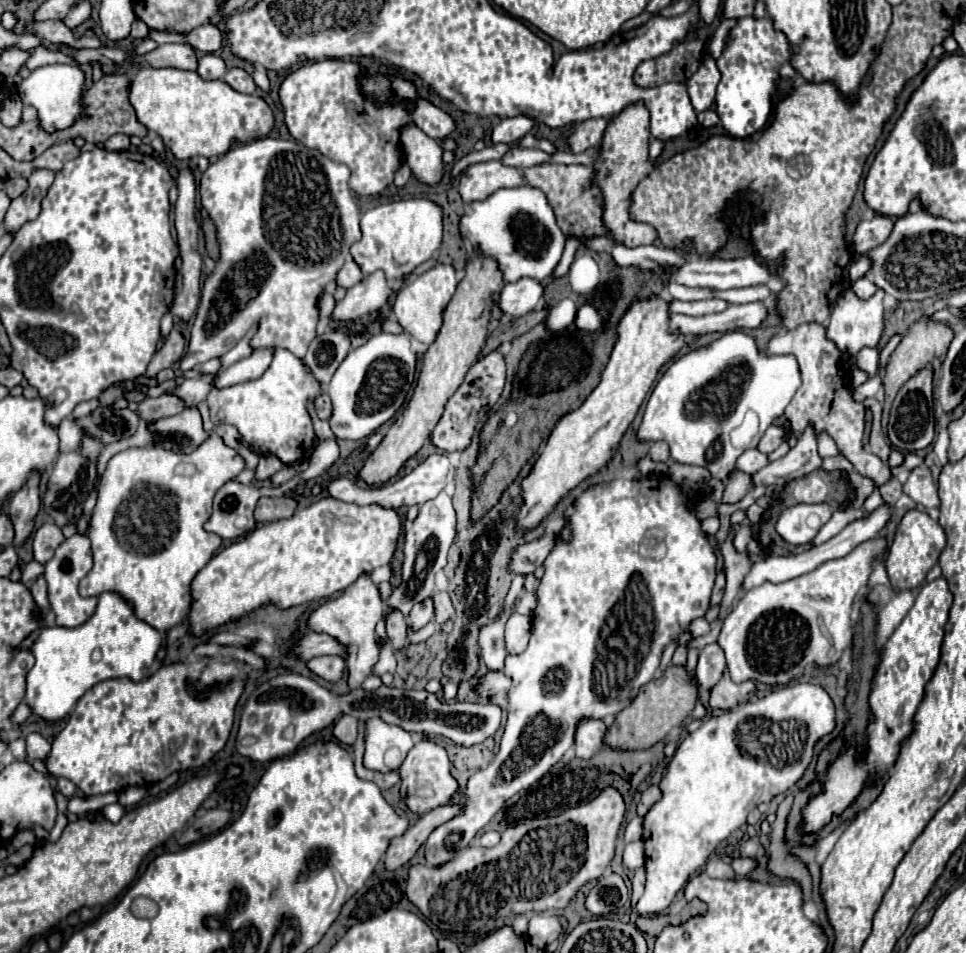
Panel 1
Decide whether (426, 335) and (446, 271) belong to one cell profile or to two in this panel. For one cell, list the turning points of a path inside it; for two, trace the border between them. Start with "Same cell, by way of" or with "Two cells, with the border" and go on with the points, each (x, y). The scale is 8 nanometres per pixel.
Same cell, by way of (436, 301), (441, 281)

